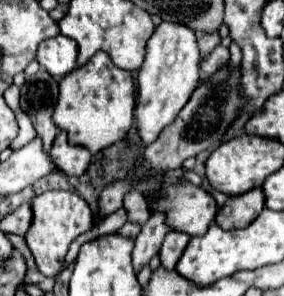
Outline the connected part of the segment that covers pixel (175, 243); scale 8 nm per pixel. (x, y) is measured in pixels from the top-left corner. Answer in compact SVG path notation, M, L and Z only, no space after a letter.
M169 232L167 236L165 236L165 242L163 242L163 246L161 246L161 264L167 268L167 270L173 270L175 268L175 264L177 264L177 260L181 258L181 254L183 254L183 250L185 250L185 246L187 246L187 242L189 242L189 234L185 234L185 232Z

